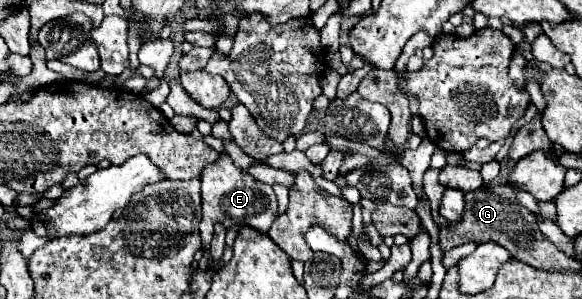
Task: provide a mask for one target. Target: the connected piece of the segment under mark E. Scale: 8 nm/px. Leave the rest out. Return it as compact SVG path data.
M223 152L217 162L205 166L201 172L201 198L203 198L203 220L199 224L203 256L209 260L209 244L213 236L213 226L221 222L225 228L235 224L247 224L259 232L267 232L277 220L277 196L269 184L255 180L249 172L237 168L233 160Z

